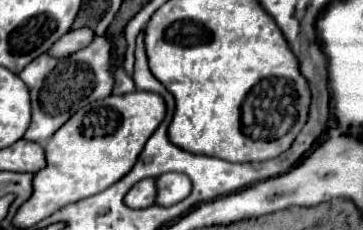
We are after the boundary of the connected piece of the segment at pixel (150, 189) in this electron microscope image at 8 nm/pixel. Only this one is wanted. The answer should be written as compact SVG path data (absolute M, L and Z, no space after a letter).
M145 178L137 182L125 196L125 204L131 208L147 208L155 204L157 196L157 178Z

